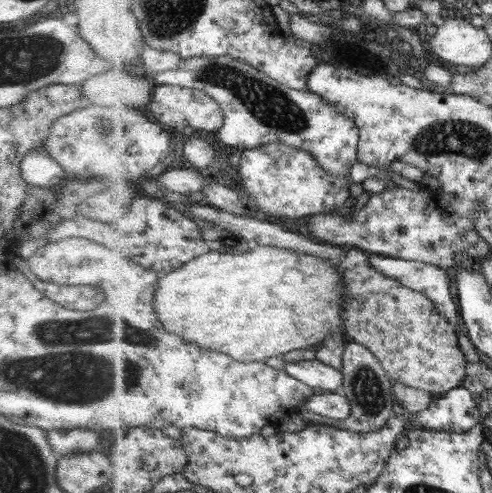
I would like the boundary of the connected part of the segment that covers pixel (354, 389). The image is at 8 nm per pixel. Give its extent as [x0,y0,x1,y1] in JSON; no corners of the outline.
[329,340,399,432]

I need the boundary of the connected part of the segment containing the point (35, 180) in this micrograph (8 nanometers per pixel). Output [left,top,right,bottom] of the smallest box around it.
[19,146,63,188]

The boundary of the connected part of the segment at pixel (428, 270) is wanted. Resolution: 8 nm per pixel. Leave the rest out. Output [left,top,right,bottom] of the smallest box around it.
[369,254,463,330]

